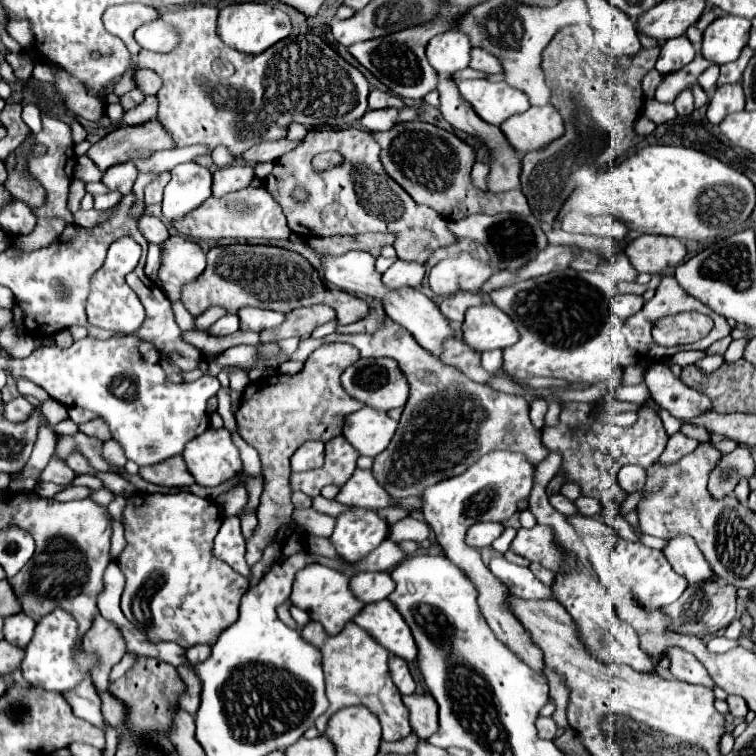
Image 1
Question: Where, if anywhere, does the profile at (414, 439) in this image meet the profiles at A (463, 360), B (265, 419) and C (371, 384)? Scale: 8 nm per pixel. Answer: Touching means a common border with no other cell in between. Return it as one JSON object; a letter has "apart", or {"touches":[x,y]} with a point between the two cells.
{"A":{"touches":[460,371]},"B":{"touches":[335,341]},"C":{"touches":[400,371]}}

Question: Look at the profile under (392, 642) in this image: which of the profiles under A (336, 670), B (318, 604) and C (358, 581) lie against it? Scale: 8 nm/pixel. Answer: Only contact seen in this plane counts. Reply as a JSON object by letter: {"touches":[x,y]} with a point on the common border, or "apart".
{"A":{"touches":[371,637]},"B":{"touches":[358,612]},"C":{"touches":[376,601]}}

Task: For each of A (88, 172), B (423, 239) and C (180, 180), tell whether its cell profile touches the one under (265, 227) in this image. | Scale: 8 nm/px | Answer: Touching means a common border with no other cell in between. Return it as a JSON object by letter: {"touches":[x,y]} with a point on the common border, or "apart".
{"A":"apart","B":{"touches":[280,207]},"C":{"touches":[192,209]}}

